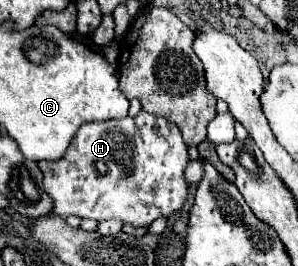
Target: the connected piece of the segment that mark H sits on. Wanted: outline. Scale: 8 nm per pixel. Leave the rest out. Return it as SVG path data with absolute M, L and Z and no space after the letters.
M140 110L134 118L126 116L122 120L82 124L78 134L74 134L66 154L58 162L38 162L38 166L44 174L44 188L54 200L54 214L74 214L78 218L92 218L96 222L118 218L124 224L150 226L156 218L168 218L184 206L190 190L190 184L184 178L188 162L188 146L182 140L182 132L178 132L178 128L166 118L158 118Z

